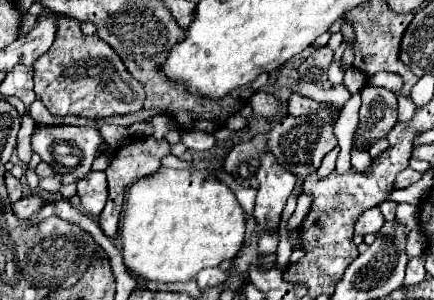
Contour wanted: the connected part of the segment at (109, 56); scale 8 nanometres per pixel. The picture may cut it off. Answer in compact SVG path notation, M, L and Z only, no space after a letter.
M57 17L55 43L33 65L35 93L53 115L81 115L89 119L137 113L143 107L145 91L137 79L129 75L119 55L97 35L83 35L79 21L73 17Z

